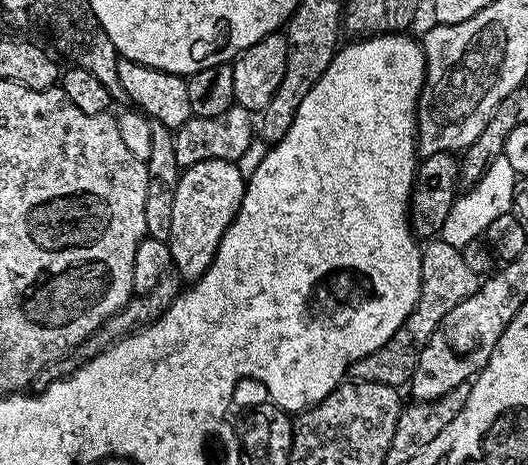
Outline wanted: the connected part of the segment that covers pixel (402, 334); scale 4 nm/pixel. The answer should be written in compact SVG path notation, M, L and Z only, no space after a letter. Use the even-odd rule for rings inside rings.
M431 238L424 244L420 259L420 295L417 298L416 309L409 315L407 321L384 343L375 353L350 362L348 376L356 382L381 383L401 387L412 379L419 353L430 341L431 334L459 302L471 297L477 292L479 277L463 261L461 248L447 245L441 238Z

